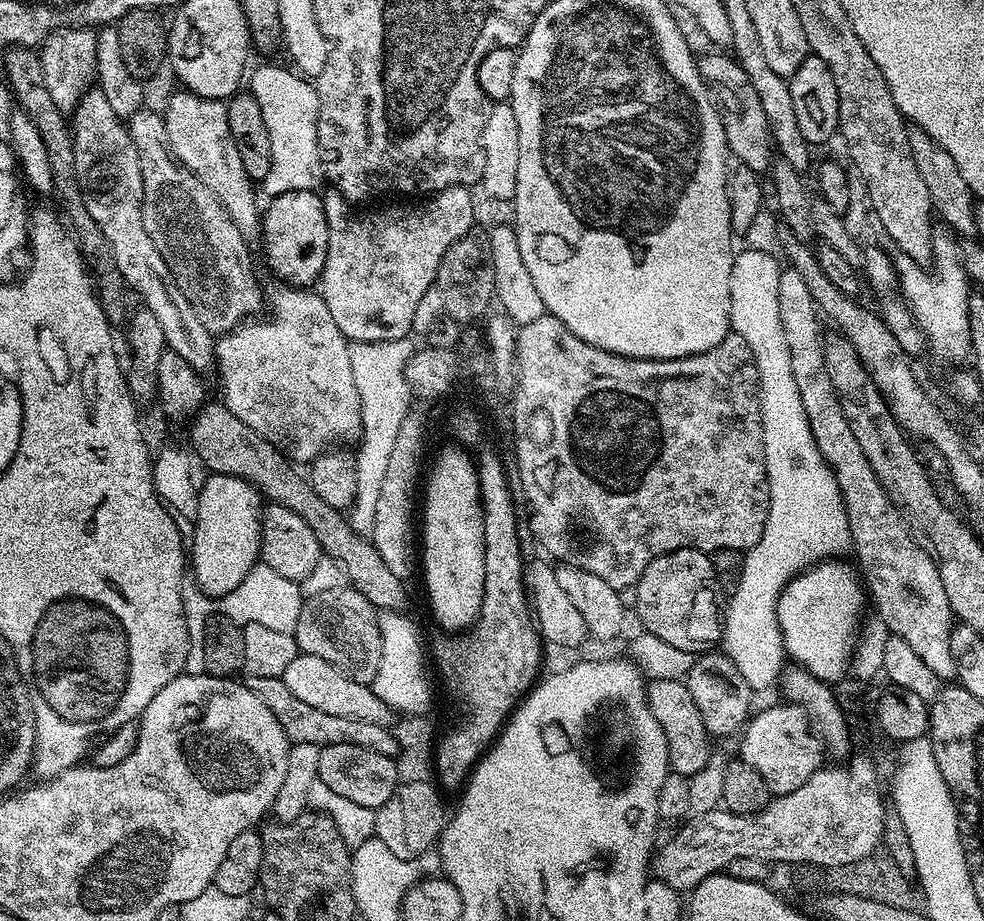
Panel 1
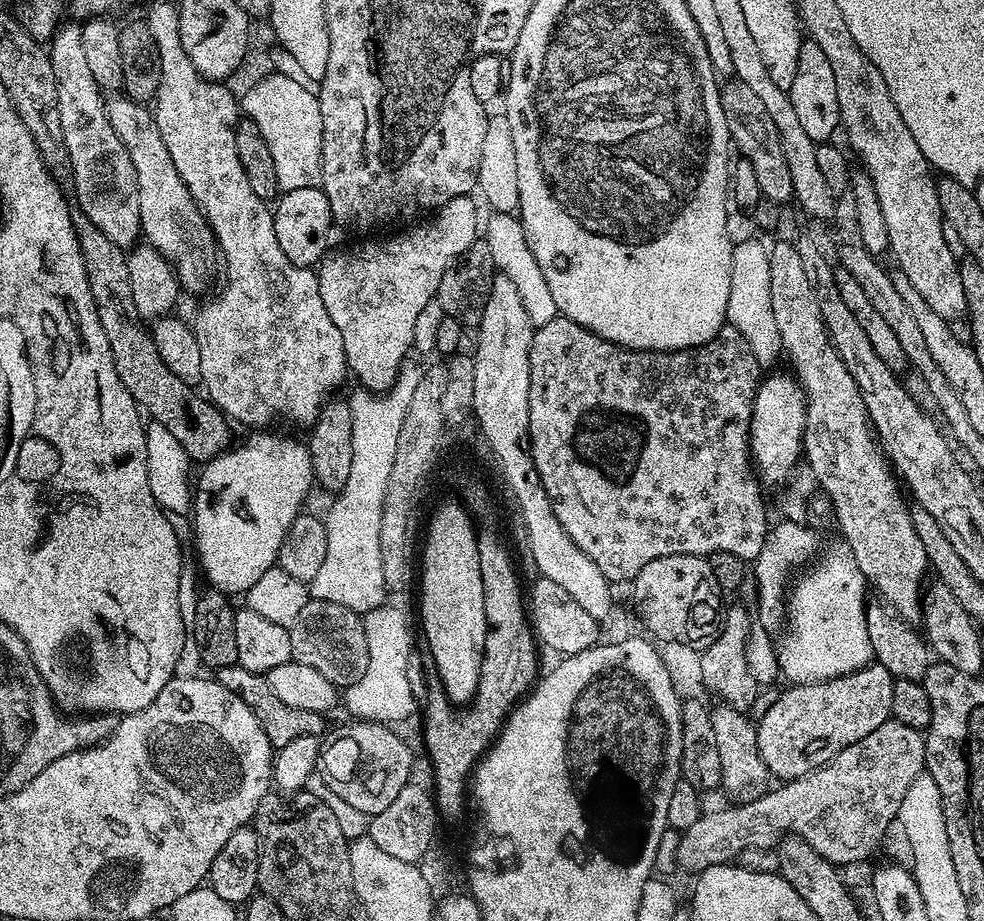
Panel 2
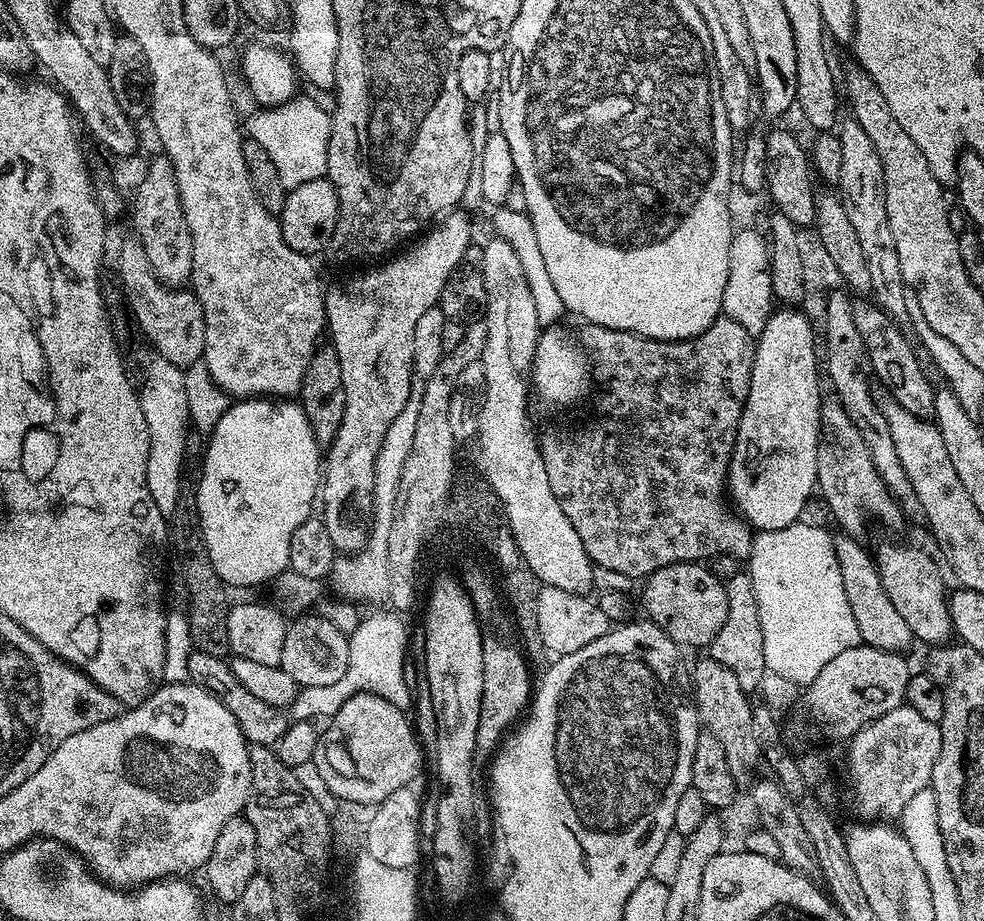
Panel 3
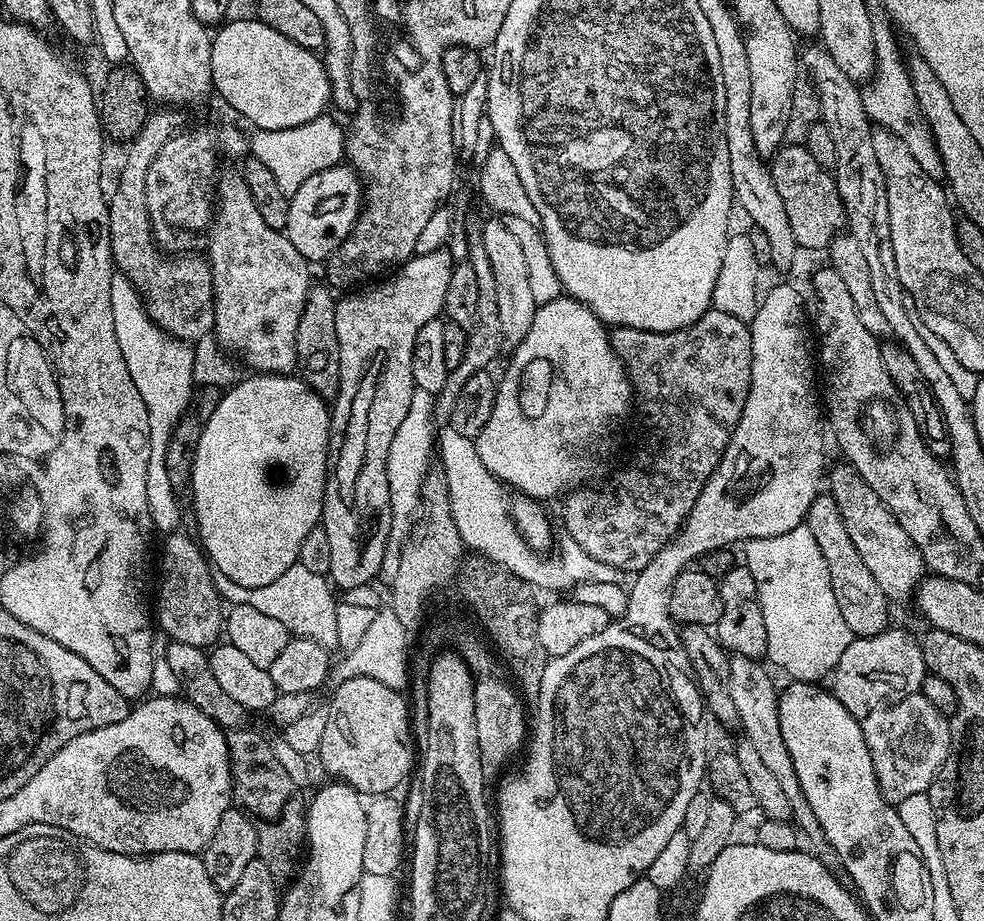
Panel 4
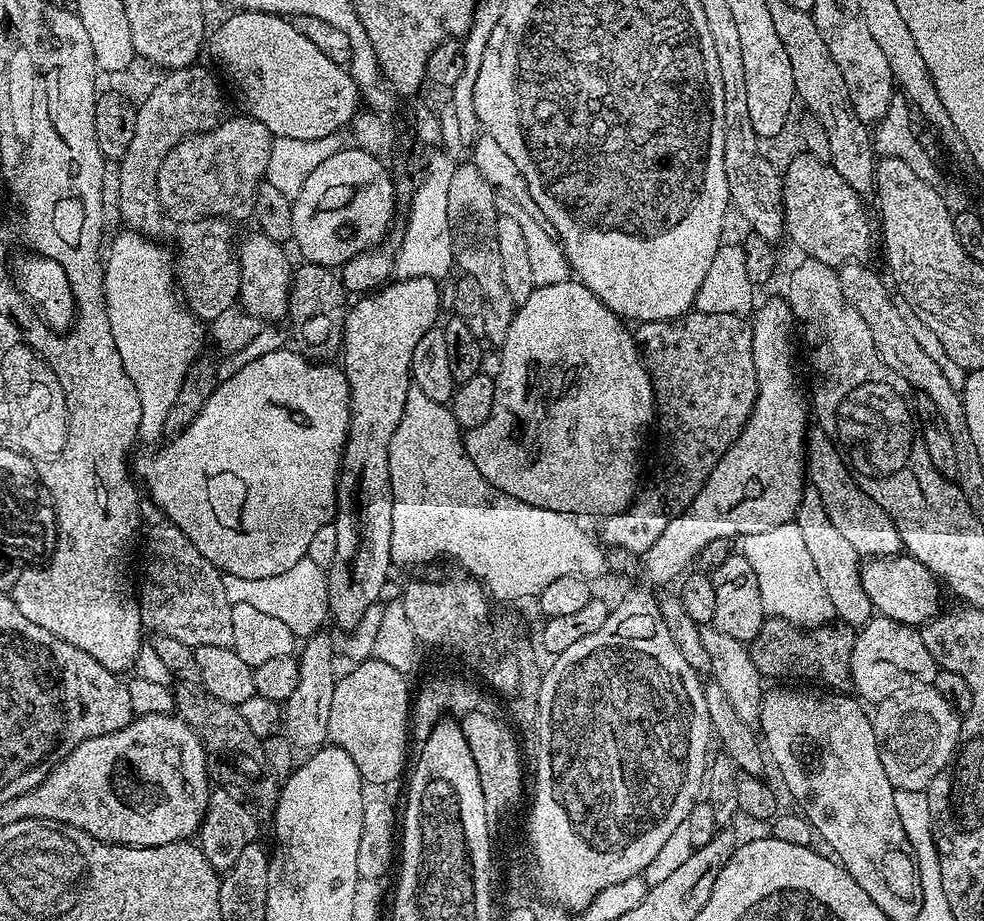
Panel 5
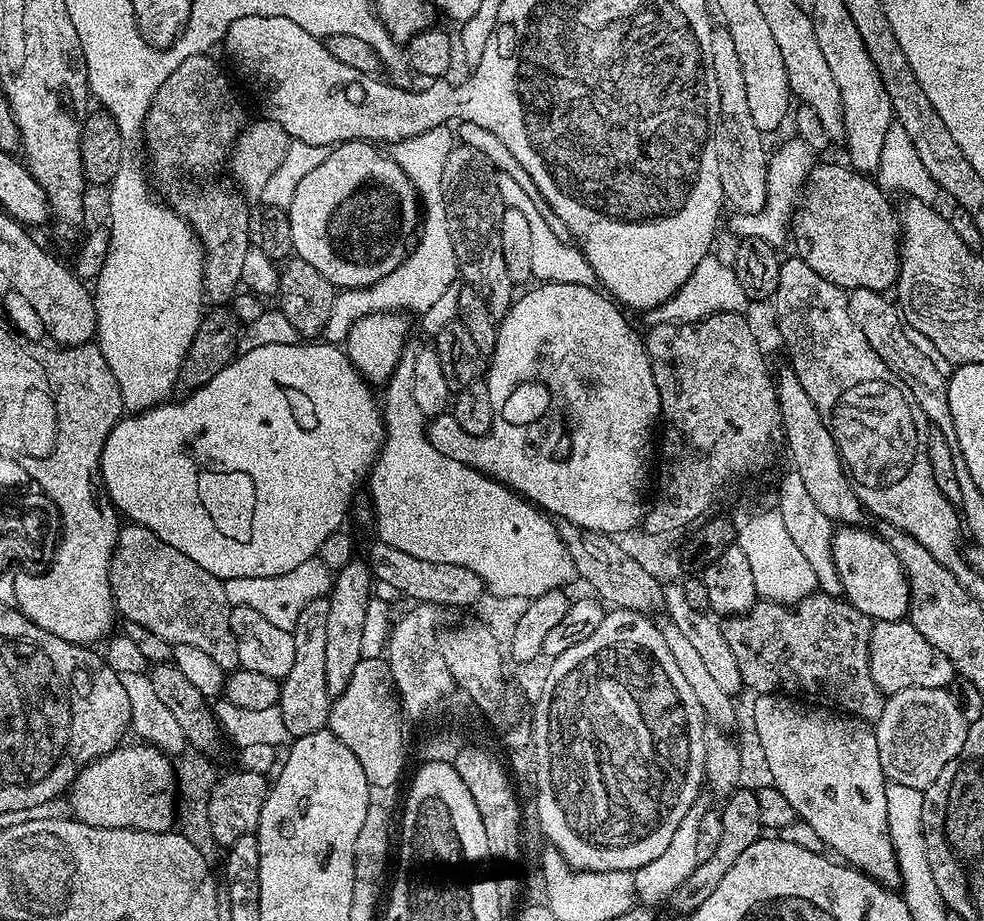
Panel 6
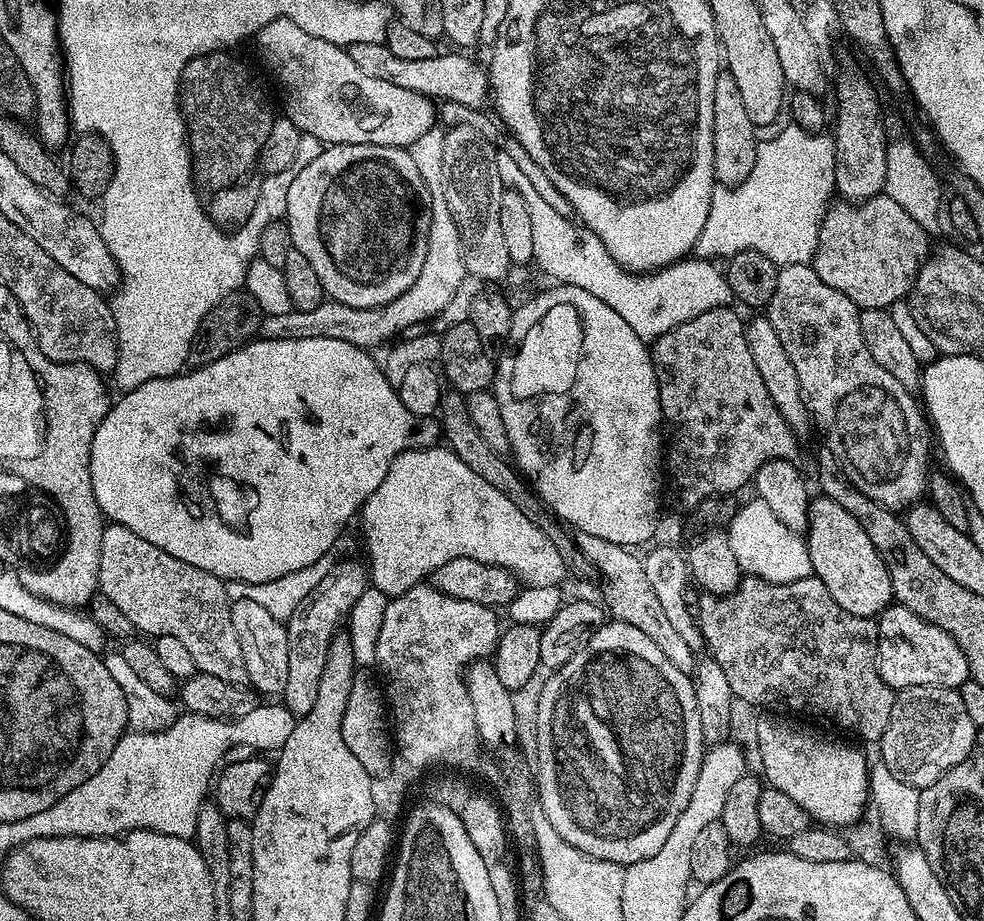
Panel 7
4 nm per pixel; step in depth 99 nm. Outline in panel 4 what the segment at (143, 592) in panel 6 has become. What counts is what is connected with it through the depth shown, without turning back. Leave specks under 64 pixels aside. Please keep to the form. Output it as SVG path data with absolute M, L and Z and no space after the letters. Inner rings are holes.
M172 534L164 544L164 553L160 556L160 585L156 588L156 608L154 604L154 620L172 642L186 642L190 646L207 649L221 639L226 628L226 608L219 593L216 592L211 578L212 565L204 555L201 545L195 539L181 534Z

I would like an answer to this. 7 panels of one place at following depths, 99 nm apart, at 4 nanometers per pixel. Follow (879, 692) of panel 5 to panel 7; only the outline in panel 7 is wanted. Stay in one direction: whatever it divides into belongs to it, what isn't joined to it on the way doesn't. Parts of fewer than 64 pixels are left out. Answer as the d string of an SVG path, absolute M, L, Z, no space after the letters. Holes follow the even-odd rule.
M893 603L878 617L878 670L894 690L914 686L938 686L959 690L968 679L966 654L946 630L918 618L914 610Z

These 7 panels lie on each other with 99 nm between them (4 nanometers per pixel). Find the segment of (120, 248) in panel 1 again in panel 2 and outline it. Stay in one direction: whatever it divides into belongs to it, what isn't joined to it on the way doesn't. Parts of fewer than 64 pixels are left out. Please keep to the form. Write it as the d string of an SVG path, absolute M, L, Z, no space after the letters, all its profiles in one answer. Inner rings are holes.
M76 22L61 23L55 36L50 41L50 55L54 66L54 82L58 86L58 114L62 117L62 134L66 138L66 150L72 163L71 187L76 187L76 200L79 211L85 212L110 238L110 242L121 246L132 246L141 239L140 207L138 206L138 174L134 174L134 162L130 162L130 154L126 146L122 146L122 138L114 134L114 126L110 126L110 118L104 109L105 95L98 82L94 82L94 74L90 74L90 65L82 46L81 25Z

